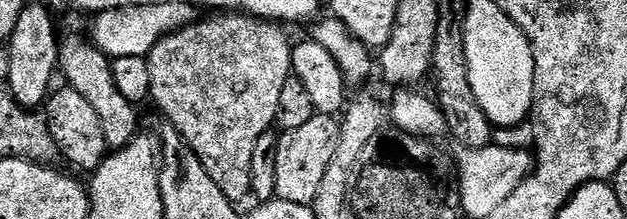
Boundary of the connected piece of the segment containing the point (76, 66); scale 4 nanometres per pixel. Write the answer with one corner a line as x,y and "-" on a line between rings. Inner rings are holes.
70,35
61,40
58,48
58,66
61,74
66,74
66,79
73,90
78,91
84,97
88,97
88,105
96,109
104,125
104,137
106,146
111,152
119,151
136,138
139,134
138,111
135,104
120,93
114,80
114,69
109,55
95,47
89,38
82,35

